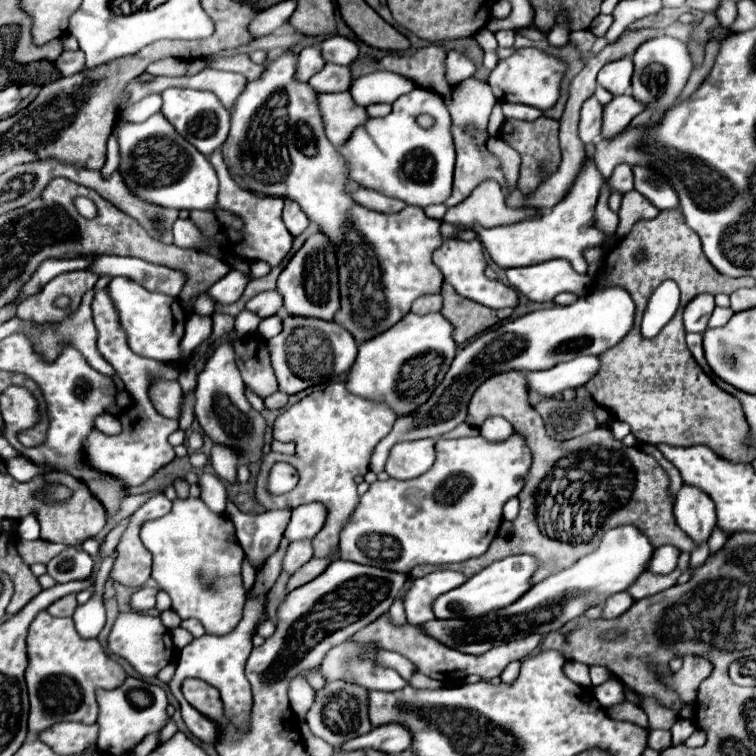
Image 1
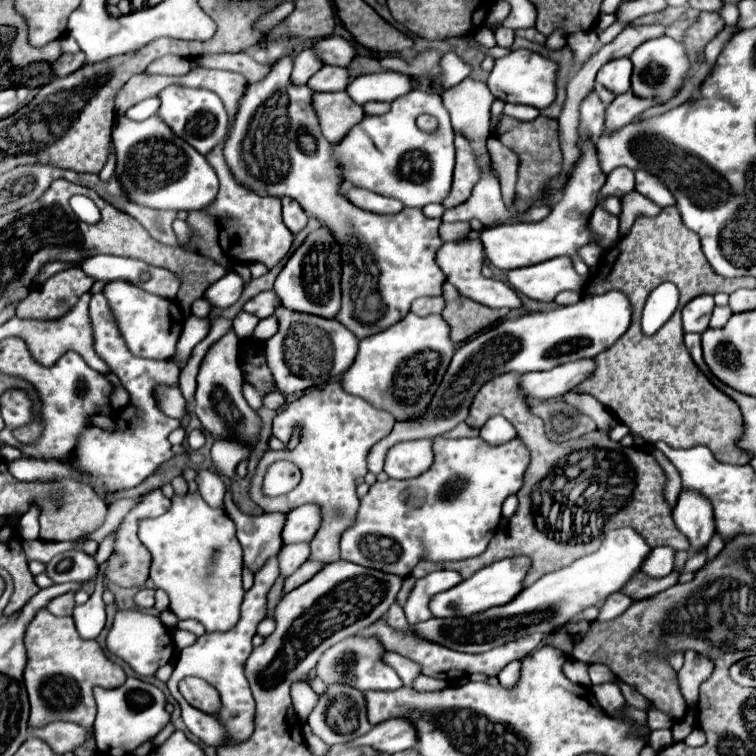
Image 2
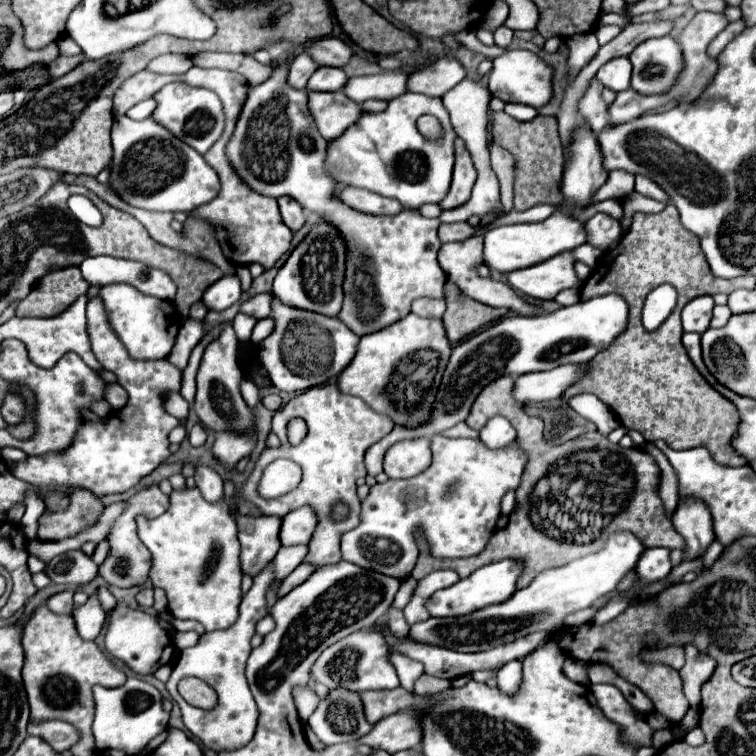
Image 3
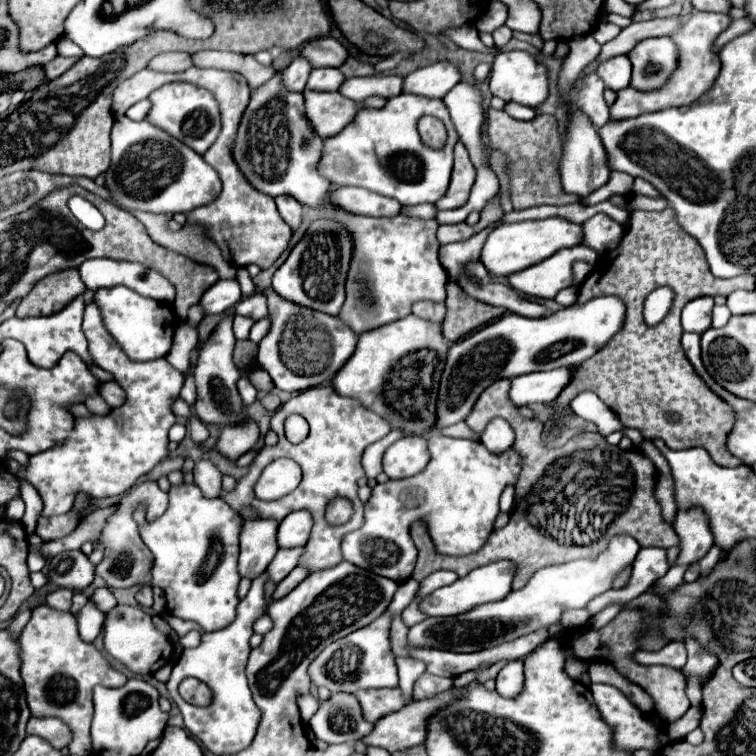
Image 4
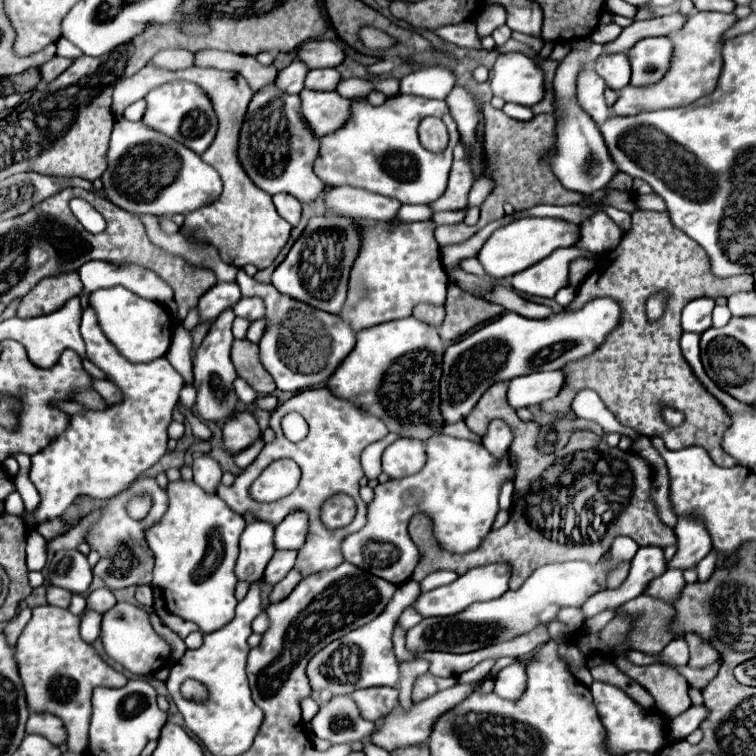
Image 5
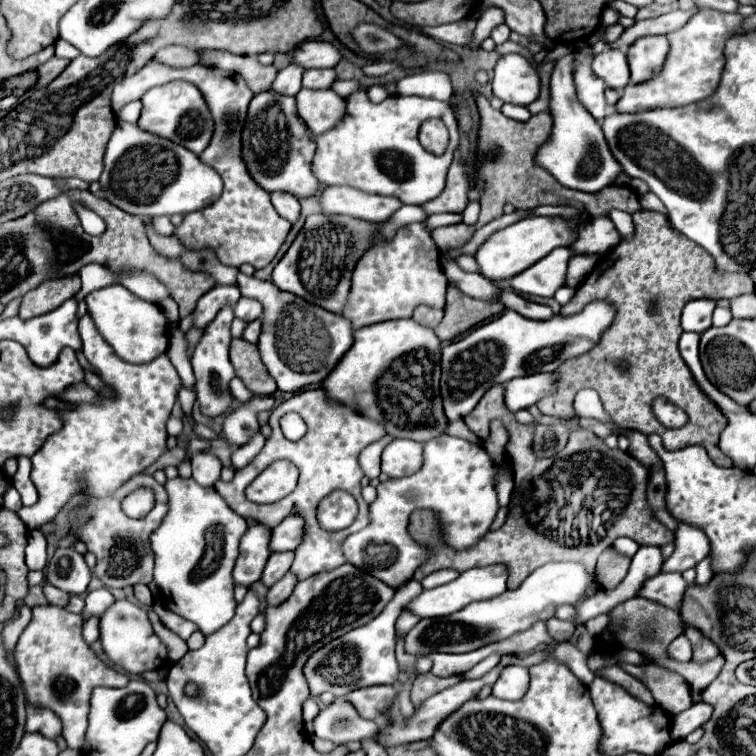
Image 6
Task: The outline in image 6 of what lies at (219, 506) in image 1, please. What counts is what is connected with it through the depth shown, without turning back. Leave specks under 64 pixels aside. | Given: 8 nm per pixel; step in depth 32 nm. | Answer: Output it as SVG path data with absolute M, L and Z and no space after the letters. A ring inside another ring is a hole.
M200 452L192 456L192 478L204 486L204 488L214 488L214 484L220 478L220 470L222 464L216 456L212 456L210 452Z

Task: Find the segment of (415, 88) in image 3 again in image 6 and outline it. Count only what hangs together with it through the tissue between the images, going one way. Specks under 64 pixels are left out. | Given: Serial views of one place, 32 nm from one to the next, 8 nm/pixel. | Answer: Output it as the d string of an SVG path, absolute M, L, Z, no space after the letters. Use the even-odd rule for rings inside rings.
M420 70L416 74L410 74L398 82L396 88L398 94L404 96L422 96L422 98L436 98L448 102L448 96L452 96L454 88L450 82L450 76L442 70Z

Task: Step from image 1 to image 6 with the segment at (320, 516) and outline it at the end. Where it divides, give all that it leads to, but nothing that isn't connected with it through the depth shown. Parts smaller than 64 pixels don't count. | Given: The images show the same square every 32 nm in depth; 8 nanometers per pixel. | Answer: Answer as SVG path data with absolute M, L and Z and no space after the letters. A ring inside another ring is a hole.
M294 514L284 518L272 532L272 550L284 552L284 550L296 550L302 542L304 534L304 518Z

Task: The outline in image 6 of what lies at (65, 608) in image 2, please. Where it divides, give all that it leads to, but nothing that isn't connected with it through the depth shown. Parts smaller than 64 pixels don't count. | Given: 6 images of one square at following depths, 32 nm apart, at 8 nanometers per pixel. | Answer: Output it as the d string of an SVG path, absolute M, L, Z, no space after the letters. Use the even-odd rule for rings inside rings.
M44 584L44 594L46 594L46 600L54 606L66 606L68 600L70 600L70 594L56 588L56 586L50 586L50 584Z

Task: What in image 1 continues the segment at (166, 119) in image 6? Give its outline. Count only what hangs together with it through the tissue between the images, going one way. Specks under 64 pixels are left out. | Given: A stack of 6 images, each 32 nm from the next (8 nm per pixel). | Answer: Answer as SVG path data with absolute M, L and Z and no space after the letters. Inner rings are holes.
M168 88L162 92L164 104L162 112L172 122L172 126L184 136L190 144L194 144L204 156L210 156L216 148L220 148L230 130L228 110L220 104L220 100L212 92L200 92L190 88Z

